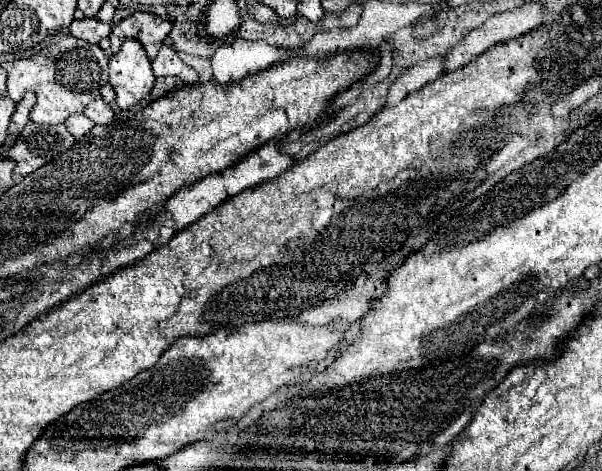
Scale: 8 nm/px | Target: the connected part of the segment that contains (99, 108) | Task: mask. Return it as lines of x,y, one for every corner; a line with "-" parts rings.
102,98
94,100
86,110
84,114
94,122
94,124
110,124
114,120
114,112
108,104
104,104

